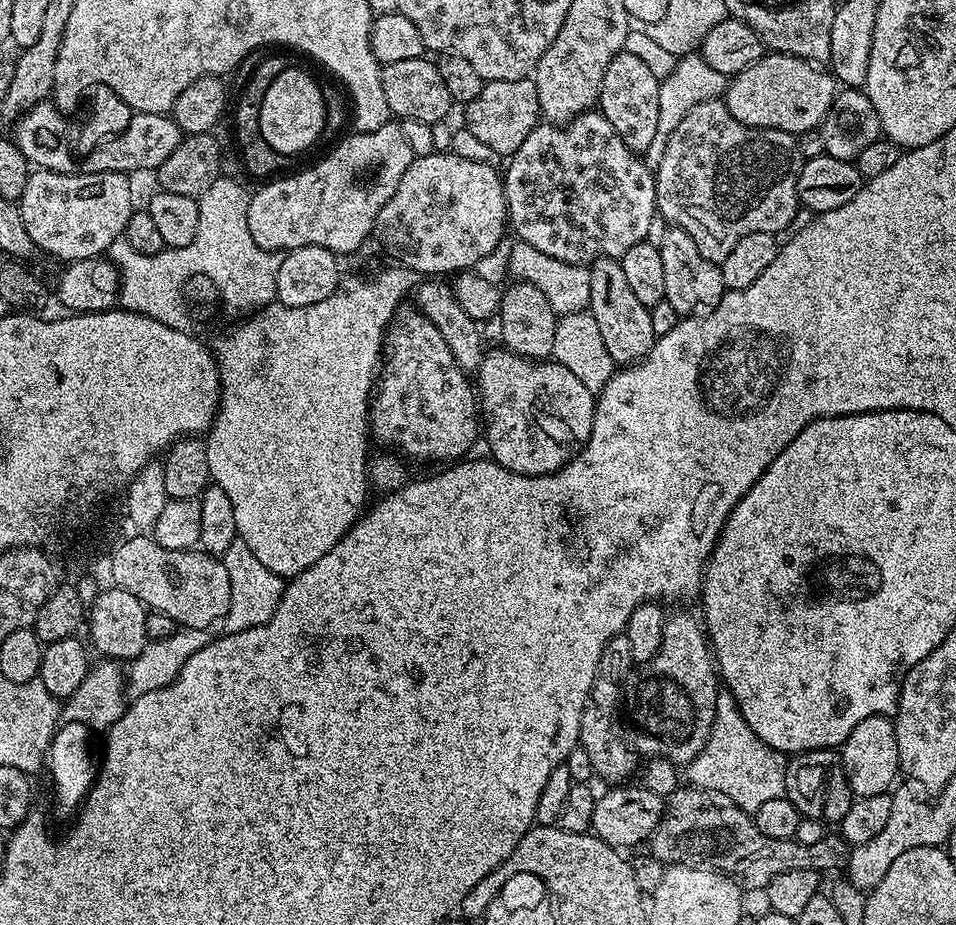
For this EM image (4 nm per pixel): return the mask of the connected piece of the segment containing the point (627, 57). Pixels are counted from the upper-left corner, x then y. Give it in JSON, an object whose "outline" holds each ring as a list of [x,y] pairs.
{"outline":[[[626,51],[618,53],[610,62],[610,66],[606,66],[606,74],[602,78],[598,110],[608,119],[610,126],[614,126],[614,130],[618,130],[618,138],[622,138],[622,142],[626,142],[626,146],[630,146],[630,150],[634,153],[643,154],[650,146],[653,135],[657,131],[660,83],[661,80],[654,76],[653,71],[641,59]]]}

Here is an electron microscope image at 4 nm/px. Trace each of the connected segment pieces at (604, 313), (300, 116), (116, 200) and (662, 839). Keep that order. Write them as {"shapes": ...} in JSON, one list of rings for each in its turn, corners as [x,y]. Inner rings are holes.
{"shapes":[[[[599,255],[591,263],[588,268],[590,298],[587,311],[592,313],[594,322],[598,322],[602,342],[606,342],[606,351],[610,354],[613,365],[635,364],[650,351],[652,343],[656,341],[654,326],[650,322],[652,310],[642,306],[642,301],[632,293],[619,259]]],[[[285,67],[270,82],[260,107],[260,138],[269,149],[292,156],[304,152],[324,130],[324,94],[321,85],[315,84],[300,68]]],[[[32,170],[18,203],[33,245],[63,262],[103,257],[113,240],[123,237],[126,222],[130,222],[134,211],[130,182],[122,172],[69,174]]],[[[681,786],[667,797],[666,811],[651,834],[651,844],[650,855],[666,866],[704,865],[731,876],[745,889],[760,890],[767,889],[770,878],[783,872],[815,870],[824,874],[827,868],[843,869],[850,851],[849,845],[836,834],[826,834],[814,845],[802,845],[795,838],[766,838],[749,813],[713,792],[693,786]]]]}

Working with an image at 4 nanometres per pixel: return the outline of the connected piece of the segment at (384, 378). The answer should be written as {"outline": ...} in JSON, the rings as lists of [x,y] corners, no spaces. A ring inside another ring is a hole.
{"outline":[[[419,310],[411,311],[401,311],[393,319],[392,323],[388,325],[388,331],[384,334],[382,363],[378,368],[378,379],[374,384],[374,395],[370,400],[370,432],[374,437],[375,443],[377,440],[378,443],[385,444],[388,448],[393,448],[393,450],[388,449],[393,453],[401,452],[402,455],[409,456],[412,460],[448,460],[444,462],[456,462],[471,453],[468,451],[471,450],[472,443],[476,440],[476,435],[481,435],[482,424],[478,419],[478,396],[474,391],[474,384],[470,379],[469,373],[458,366],[458,362],[454,358],[450,346],[446,346],[446,338],[442,338],[442,330],[438,330],[438,326],[434,326],[434,322],[430,322],[430,318],[423,316]]]}

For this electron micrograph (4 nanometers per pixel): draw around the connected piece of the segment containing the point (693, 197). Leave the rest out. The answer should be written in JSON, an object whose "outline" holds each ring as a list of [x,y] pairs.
{"outline":[[[720,98],[698,102],[670,134],[661,165],[654,171],[656,211],[668,219],[669,225],[686,230],[694,238],[702,258],[720,265],[746,234],[780,234],[783,228],[791,229],[796,210],[801,207],[798,198],[801,163],[800,141],[793,133],[746,126],[730,114]]]}

